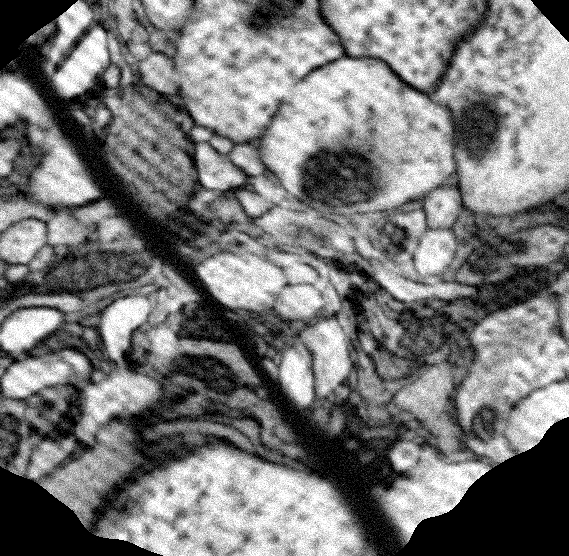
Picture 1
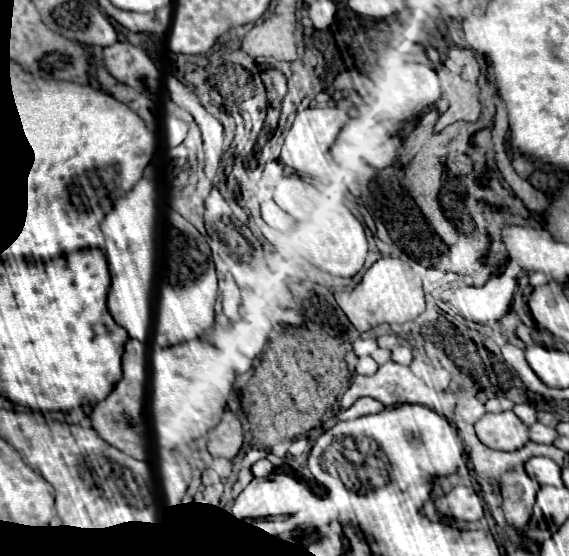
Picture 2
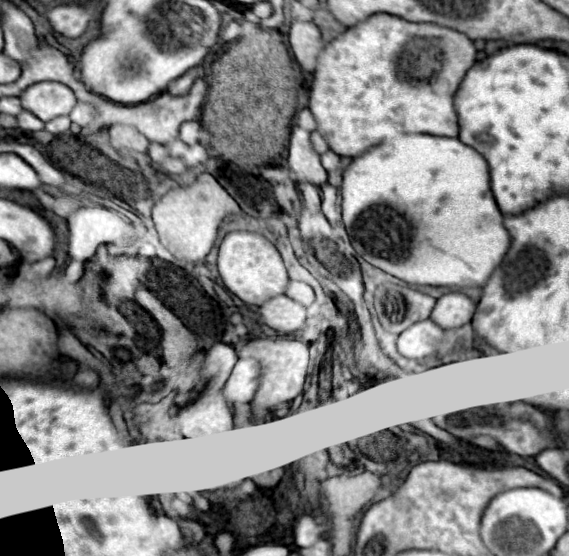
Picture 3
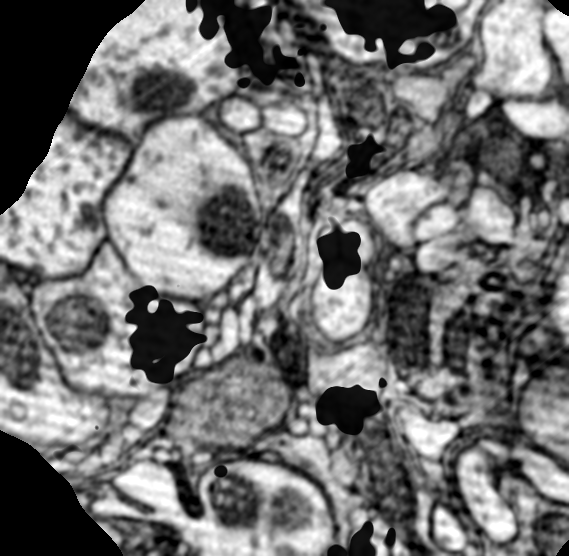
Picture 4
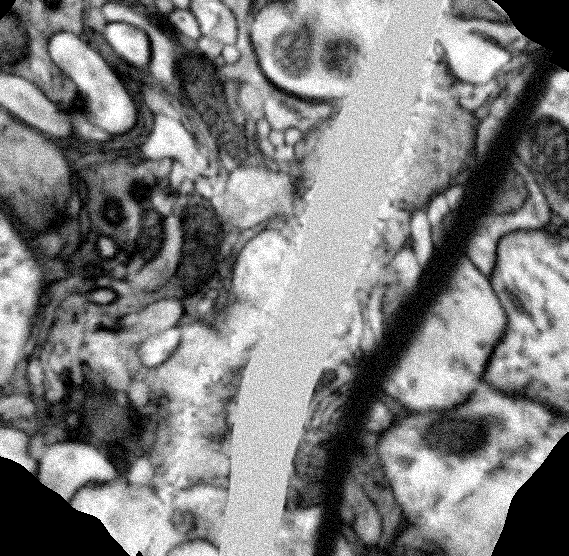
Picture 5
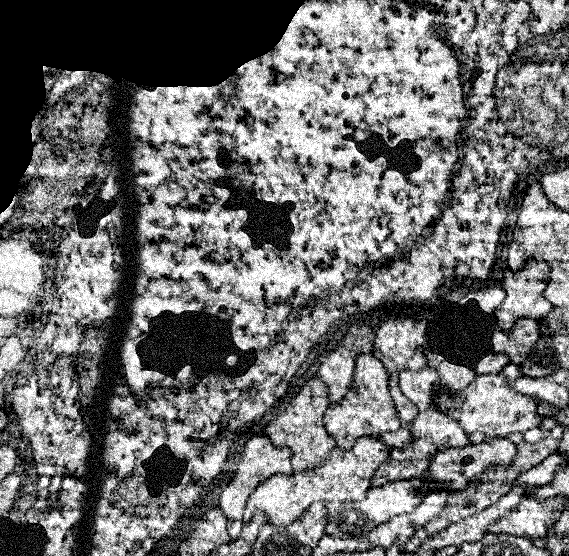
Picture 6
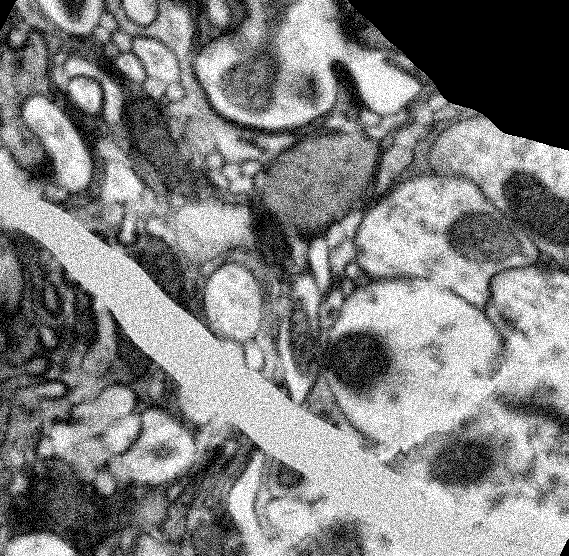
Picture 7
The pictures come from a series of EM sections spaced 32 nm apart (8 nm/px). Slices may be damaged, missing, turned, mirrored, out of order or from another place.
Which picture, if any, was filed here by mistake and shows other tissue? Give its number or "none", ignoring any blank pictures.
6

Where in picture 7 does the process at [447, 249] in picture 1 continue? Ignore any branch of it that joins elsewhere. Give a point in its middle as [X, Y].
[286, 514]

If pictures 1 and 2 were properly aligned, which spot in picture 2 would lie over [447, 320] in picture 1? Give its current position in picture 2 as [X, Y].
[208, 77]

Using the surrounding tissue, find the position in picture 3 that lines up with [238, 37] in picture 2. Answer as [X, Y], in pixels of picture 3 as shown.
[386, 486]

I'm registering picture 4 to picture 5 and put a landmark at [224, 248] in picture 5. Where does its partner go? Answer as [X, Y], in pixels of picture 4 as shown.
[385, 327]

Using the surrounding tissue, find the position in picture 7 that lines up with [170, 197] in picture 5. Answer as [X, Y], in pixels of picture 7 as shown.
[124, 241]

